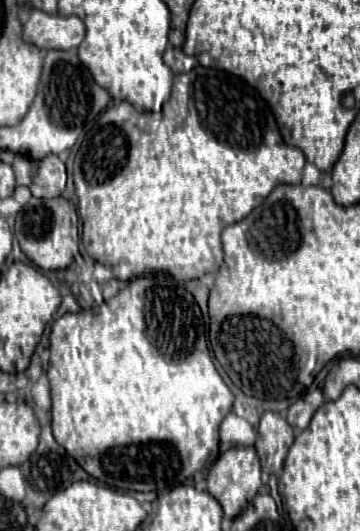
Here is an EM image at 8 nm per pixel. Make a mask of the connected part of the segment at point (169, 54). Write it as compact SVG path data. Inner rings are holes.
M173 45L167 47L163 61L167 61L167 65L173 69L175 74L189 72L198 64L195 57L186 55L181 49L175 48Z

